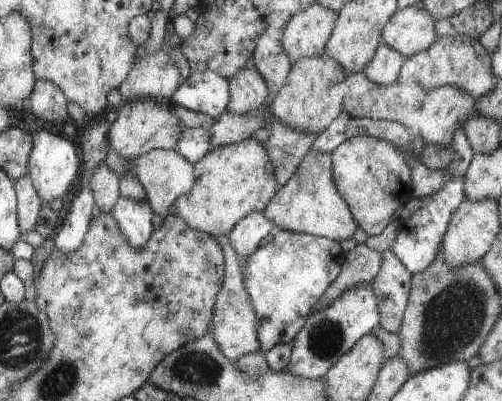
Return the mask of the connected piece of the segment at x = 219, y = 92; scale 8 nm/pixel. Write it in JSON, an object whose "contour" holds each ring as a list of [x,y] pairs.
{"contour":[[[192,72],[174,92],[172,105],[200,112],[214,119],[228,109],[229,80],[218,72]]]}

